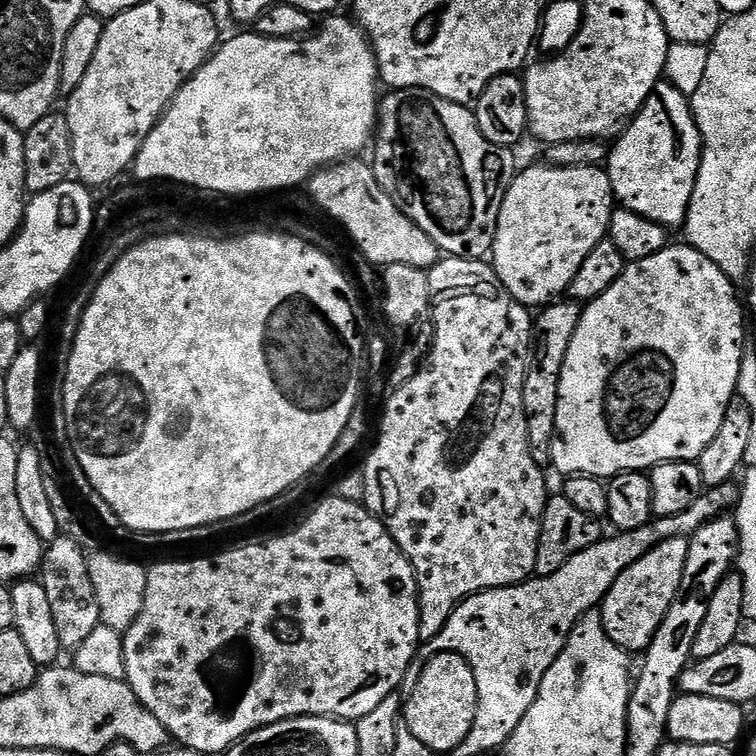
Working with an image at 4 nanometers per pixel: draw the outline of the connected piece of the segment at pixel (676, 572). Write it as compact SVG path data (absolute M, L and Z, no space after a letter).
M675 536L638 558L630 570L622 570L622 574L618 574L618 582L610 586L598 609L610 642L629 654L643 654L650 646L654 634L658 634L658 626L662 626L662 618L666 618L666 610L670 610L670 602L674 602L678 594L678 586L682 586L687 553L688 540Z

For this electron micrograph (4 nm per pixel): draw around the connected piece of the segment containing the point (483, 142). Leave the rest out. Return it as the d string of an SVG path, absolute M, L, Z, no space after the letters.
M398 88L387 94L389 96L378 104L378 127L374 133L376 153L370 157L378 186L390 194L402 214L415 222L445 257L484 260L496 241L500 207L518 171L517 153L486 139L471 107L455 104L420 88Z

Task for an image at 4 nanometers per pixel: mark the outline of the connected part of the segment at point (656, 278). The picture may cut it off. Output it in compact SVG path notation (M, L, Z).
M673 243L663 248L658 254L650 254L650 258L631 261L623 274L598 298L587 301L581 311L578 330L574 330L574 338L570 338L570 350L566 350L566 362L562 362L562 378L558 382L558 418L556 419L556 438L552 441L551 467L561 472L561 477L598 476L611 478L623 472L643 472L657 468L662 462L671 460L699 461L702 450L714 442L714 434L718 434L722 426L722 418L726 418L728 403L736 395L738 370L742 366L742 358L746 341L744 341L745 305L736 297L737 285L706 254L687 243Z

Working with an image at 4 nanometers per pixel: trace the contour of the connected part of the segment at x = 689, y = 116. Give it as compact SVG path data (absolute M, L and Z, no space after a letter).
M672 83L656 84L646 102L640 107L640 111L633 116L632 123L611 145L606 171L615 203L626 210L634 210L634 214L642 214L642 218L650 218L650 222L658 222L663 228L679 229L688 213L690 198L694 194L700 169L701 147L700 131L692 113L689 97L680 93Z

